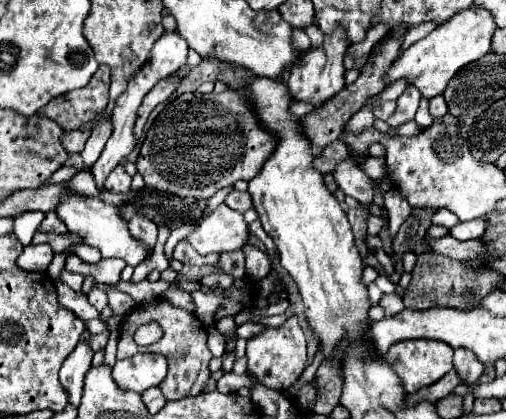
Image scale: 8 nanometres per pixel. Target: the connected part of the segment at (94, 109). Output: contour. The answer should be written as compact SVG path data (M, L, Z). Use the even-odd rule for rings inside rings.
M100 66L92 80L74 92L58 96L40 108L38 114L54 120L64 130L82 128L88 122L98 122L104 116L108 106L108 88L110 88L110 68Z

